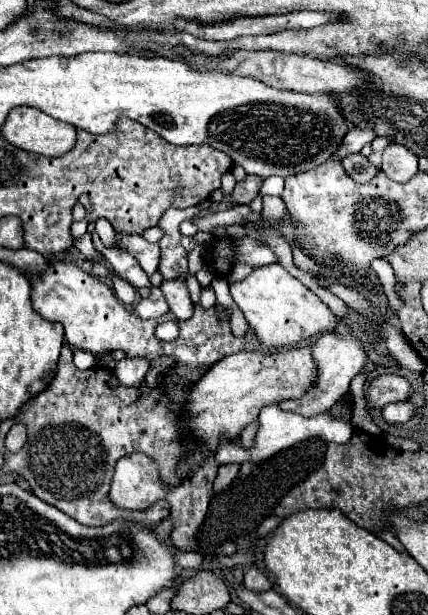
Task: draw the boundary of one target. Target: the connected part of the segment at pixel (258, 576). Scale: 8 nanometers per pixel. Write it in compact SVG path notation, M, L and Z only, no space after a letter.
M251 565L245 573L245 589L261 593L261 591L271 589L271 581L267 579L267 575L263 571L259 571L255 565Z

